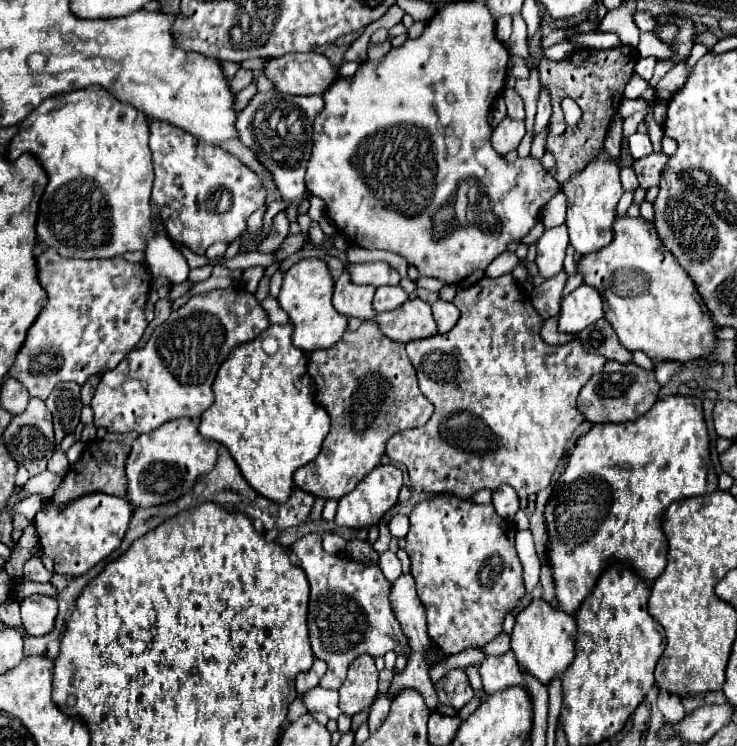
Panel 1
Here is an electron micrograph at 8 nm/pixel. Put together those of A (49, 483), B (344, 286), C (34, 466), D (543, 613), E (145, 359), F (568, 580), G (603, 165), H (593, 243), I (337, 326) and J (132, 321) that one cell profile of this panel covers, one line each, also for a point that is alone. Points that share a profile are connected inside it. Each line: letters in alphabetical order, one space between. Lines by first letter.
A
B
C
D
E
F
G H
I
J

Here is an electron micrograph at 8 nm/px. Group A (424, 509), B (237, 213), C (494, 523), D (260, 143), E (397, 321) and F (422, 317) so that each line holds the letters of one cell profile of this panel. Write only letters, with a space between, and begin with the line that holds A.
A C
B
D
E F

